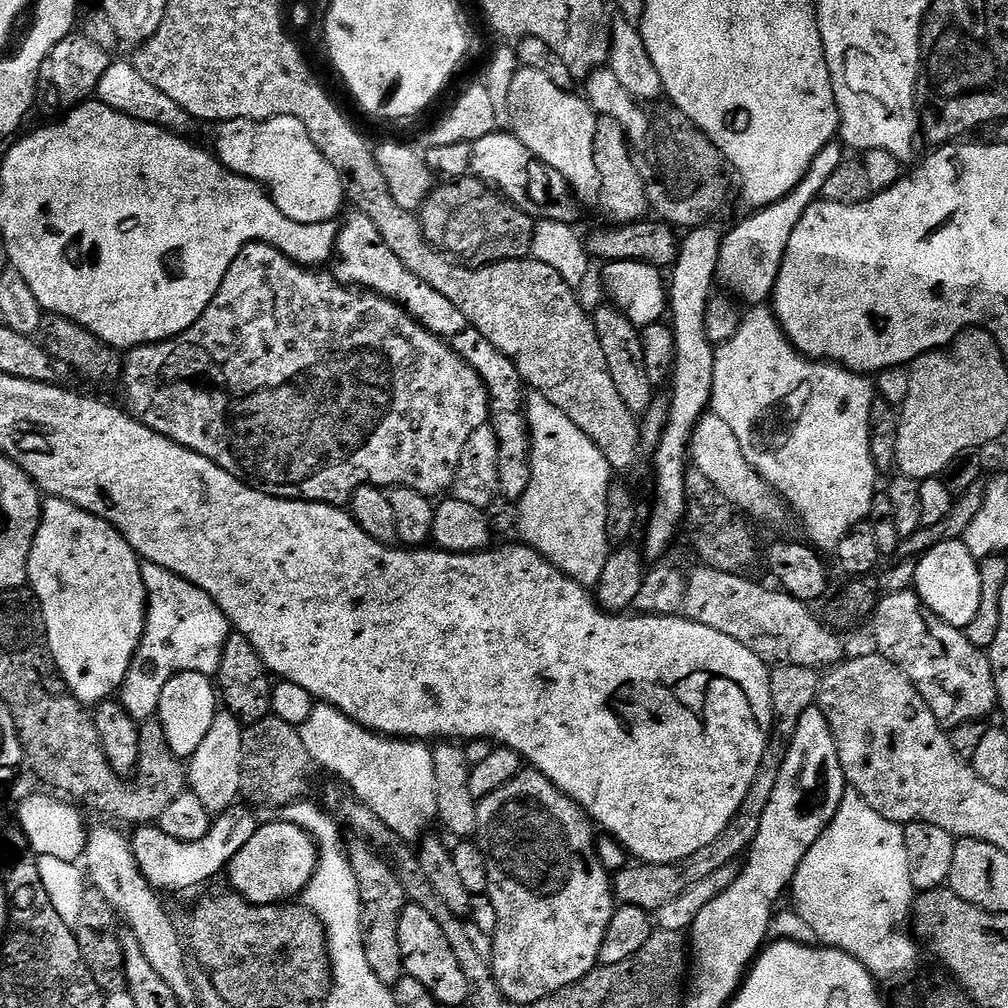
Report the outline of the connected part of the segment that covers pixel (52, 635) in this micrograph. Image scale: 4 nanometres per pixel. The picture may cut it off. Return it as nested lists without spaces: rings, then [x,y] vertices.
[[[49,496],[43,501],[38,534],[30,550],[28,584],[44,615],[50,654],[79,704],[101,704],[115,697],[124,685],[148,621],[148,595],[142,582],[141,563],[114,525],[57,496]]]

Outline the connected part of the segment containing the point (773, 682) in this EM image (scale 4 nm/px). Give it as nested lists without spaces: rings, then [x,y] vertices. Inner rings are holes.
[[[806,666],[773,667],[770,672],[770,698],[772,699],[772,732],[768,735],[768,749],[762,754],[762,762],[758,762],[758,774],[754,774],[754,783],[742,798],[742,806],[738,806],[738,814],[698,854],[690,854],[690,858],[679,860],[673,864],[645,864],[629,862],[621,872],[612,876],[612,892],[620,904],[638,906],[642,910],[656,913],[662,910],[678,894],[686,894],[690,886],[702,882],[702,878],[710,878],[710,874],[718,874],[718,870],[734,864],[734,860],[743,857],[751,848],[754,838],[758,838],[758,830],[762,826],[762,814],[766,814],[766,806],[774,795],[774,786],[778,786],[778,774],[782,774],[782,766],[786,762],[786,754],[792,745],[794,734],[798,730],[798,722],[802,722],[802,714],[817,703],[820,694],[821,673]]]

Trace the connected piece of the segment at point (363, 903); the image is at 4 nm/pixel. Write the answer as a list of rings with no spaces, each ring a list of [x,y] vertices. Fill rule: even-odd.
[[[357,842],[347,849],[348,861],[352,864],[354,874],[360,883],[359,928],[362,930],[362,944],[369,959],[370,968],[379,980],[394,986],[403,976],[401,946],[398,944],[398,922],[406,903],[402,882],[395,867],[383,860],[381,853],[369,843]]]

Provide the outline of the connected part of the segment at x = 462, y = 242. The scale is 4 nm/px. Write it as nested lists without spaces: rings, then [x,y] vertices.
[[[465,178],[441,183],[429,194],[418,215],[424,237],[434,247],[443,249],[449,256],[469,266],[523,260],[532,256],[537,221],[483,180]]]

